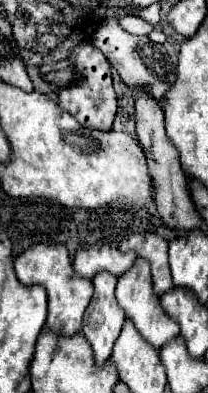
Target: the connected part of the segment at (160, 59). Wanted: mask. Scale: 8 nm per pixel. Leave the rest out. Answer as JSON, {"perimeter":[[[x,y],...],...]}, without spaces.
{"perimeter":[[[113,17],[103,19],[103,23],[99,25],[99,29],[95,31],[91,41],[97,49],[101,49],[101,53],[107,57],[107,61],[117,69],[121,79],[131,89],[139,89],[145,83],[145,87],[151,91],[151,95],[161,101],[165,91],[169,89],[169,85],[175,81],[175,69],[171,67],[165,47],[161,43],[153,43],[149,37],[137,37],[137,35],[127,33],[119,25],[119,21]]]}

